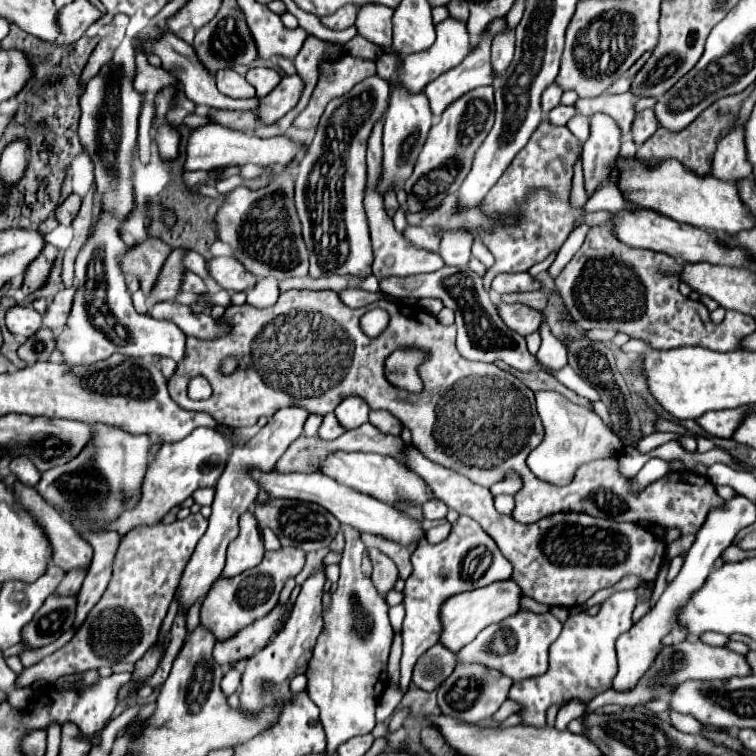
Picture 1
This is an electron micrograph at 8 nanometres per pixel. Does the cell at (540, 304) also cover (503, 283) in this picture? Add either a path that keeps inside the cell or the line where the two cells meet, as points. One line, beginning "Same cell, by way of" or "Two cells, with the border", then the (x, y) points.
Two cells, with the border (496, 298), (504, 296), (508, 293), (541, 290)

